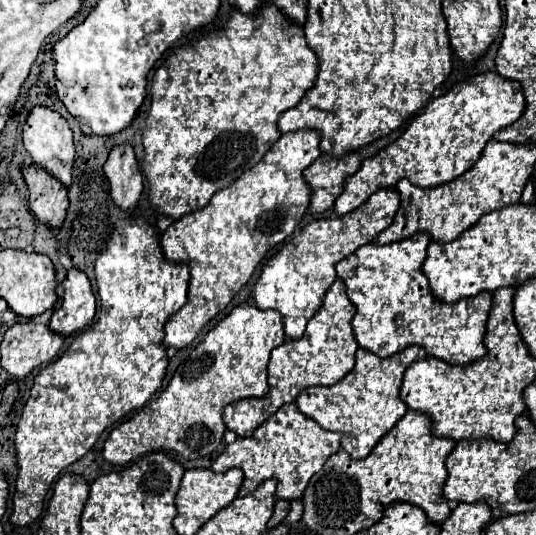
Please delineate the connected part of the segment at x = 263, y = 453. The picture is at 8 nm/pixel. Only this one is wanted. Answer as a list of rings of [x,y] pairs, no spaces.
[[[285,404],[281,406],[263,426],[255,430],[253,436],[237,438],[227,444],[227,448],[213,460],[213,472],[227,472],[231,468],[241,468],[245,472],[243,486],[239,496],[247,496],[255,490],[255,482],[263,482],[267,478],[277,478],[277,498],[281,500],[297,500],[303,496],[311,476],[321,470],[325,460],[339,450],[339,432],[323,430],[313,418],[307,418],[297,410],[297,406]]]

